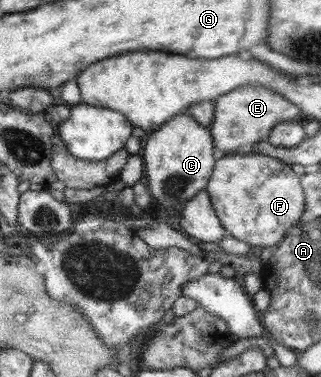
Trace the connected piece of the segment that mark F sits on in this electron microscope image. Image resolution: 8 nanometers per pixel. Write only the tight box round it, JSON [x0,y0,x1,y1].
[206,154,305,250]

